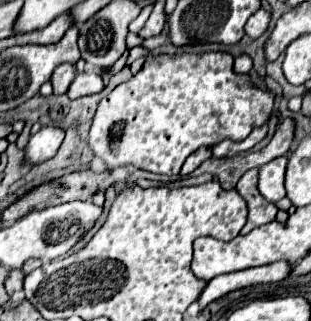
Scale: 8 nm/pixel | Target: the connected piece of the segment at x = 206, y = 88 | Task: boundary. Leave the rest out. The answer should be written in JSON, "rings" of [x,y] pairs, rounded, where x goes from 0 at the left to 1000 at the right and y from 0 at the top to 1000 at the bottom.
{"rings":[[[643,162],[643,168],[579,168],[579,174],[553,174],[553,168],[476,168],[463,206],[405,255],[379,262],[354,293],[341,293],[322,324],[315,343],[302,355],[296,393],[289,393],[289,417],[283,417],[283,449],[302,474],[302,486],[315,486],[322,498],[334,498],[347,530],[367,530],[379,517],[437,517],[450,530],[476,530],[476,536],[502,536],[502,542],[572,542],[592,498],[637,461],[650,455],[695,455],[714,436],[746,436],[746,442],[778,442],[817,399],[849,393],[868,374],[868,355],[881,343],[881,287],[875,280],[836,280],[830,268],[810,262],[804,231],[765,231],[752,224],[752,174],[733,162]]]}

